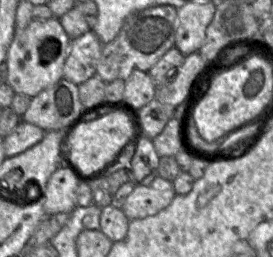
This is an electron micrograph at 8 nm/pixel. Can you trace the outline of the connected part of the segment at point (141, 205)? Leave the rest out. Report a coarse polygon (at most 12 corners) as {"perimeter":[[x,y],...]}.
{"perimeter":[[157,175],[136,185],[121,208],[129,220],[155,215],[176,196]]}

